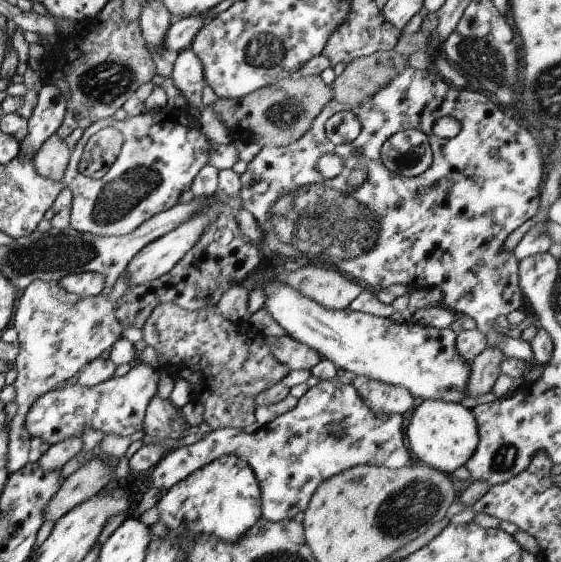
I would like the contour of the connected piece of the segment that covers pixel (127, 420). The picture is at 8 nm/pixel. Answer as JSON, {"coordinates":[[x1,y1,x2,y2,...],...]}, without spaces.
{"coordinates":[[135,362,122,377,111,377,92,387,72,386,51,389,32,402,24,425,30,438,41,437,49,446,64,438,80,437,84,426,91,426,104,434,128,436,142,430,144,412,156,394,158,370,149,364]]}

